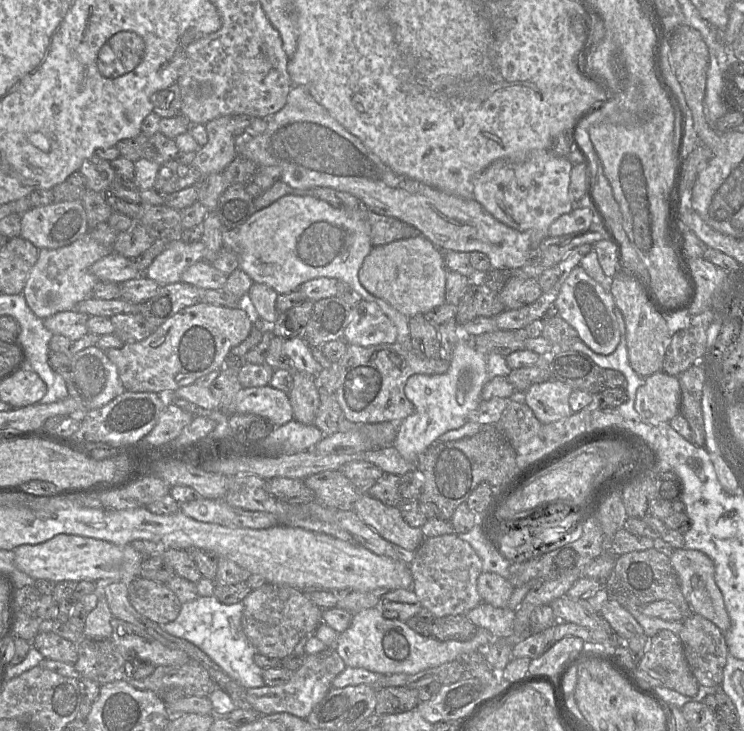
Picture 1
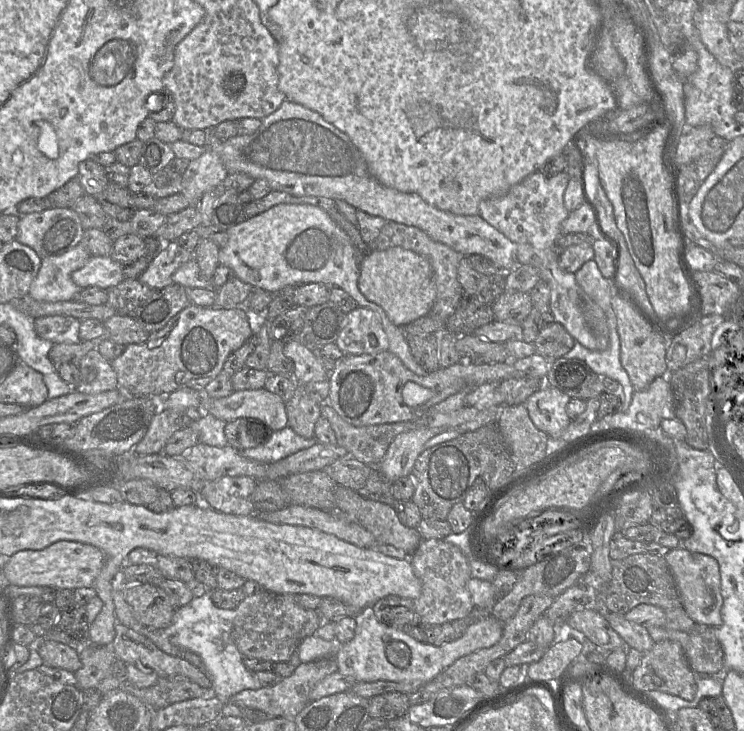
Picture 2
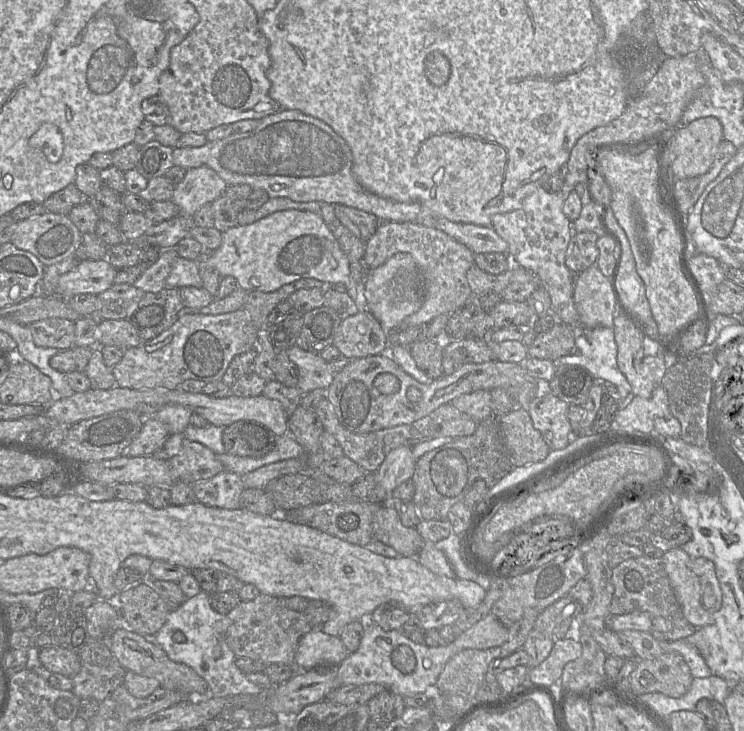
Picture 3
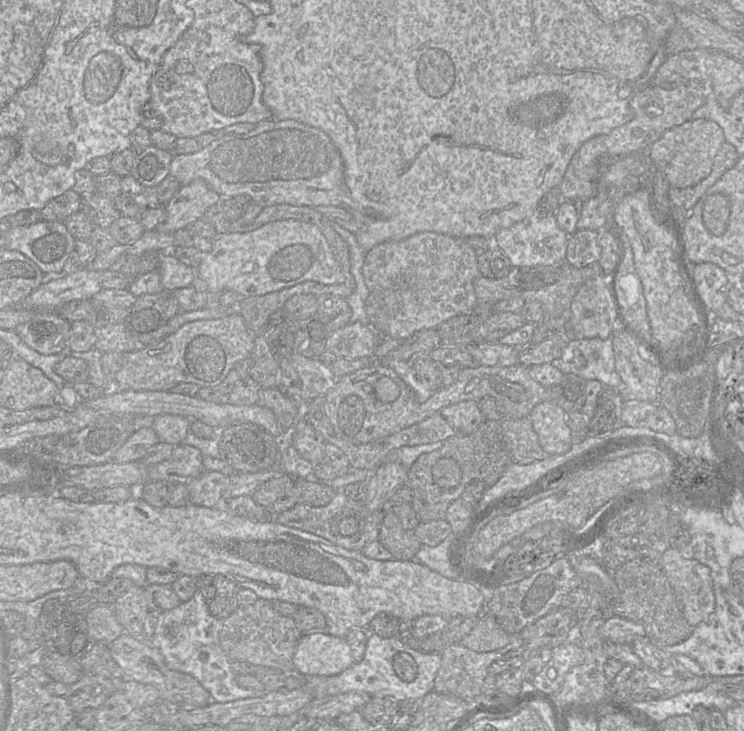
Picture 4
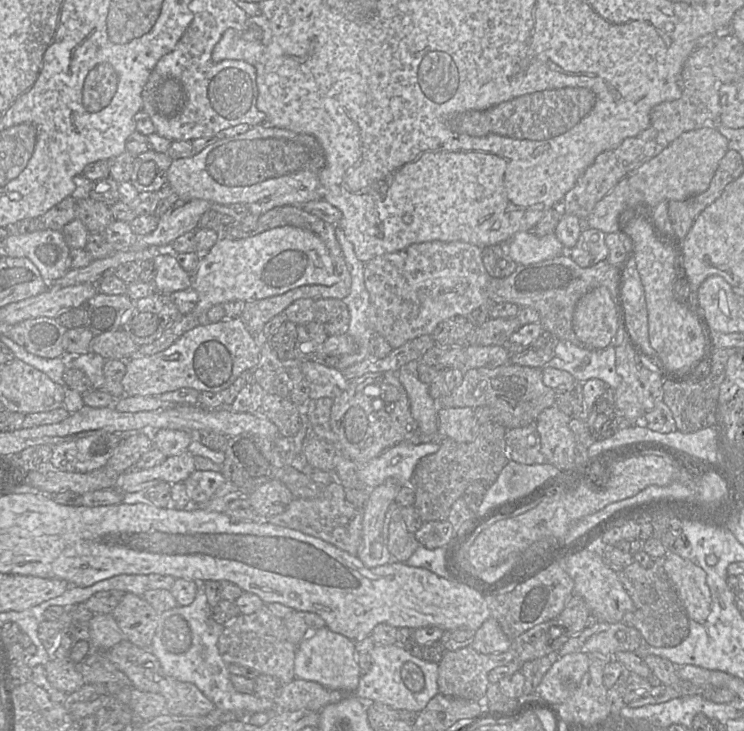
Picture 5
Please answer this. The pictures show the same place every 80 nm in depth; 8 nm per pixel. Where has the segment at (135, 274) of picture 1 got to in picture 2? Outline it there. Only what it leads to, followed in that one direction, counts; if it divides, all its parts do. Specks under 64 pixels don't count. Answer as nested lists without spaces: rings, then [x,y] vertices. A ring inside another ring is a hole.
[[[91,256],[71,277],[80,289],[98,287],[108,290],[124,279],[123,265],[110,256]]]

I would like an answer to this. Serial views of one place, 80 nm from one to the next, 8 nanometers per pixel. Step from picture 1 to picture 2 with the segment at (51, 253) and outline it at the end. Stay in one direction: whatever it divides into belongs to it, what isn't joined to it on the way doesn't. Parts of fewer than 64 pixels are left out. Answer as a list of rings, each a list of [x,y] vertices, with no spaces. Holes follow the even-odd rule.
[[[80,243],[59,256],[41,259],[41,266],[32,282],[28,297],[40,302],[77,299],[81,290],[72,280],[72,273],[82,268],[91,255]]]

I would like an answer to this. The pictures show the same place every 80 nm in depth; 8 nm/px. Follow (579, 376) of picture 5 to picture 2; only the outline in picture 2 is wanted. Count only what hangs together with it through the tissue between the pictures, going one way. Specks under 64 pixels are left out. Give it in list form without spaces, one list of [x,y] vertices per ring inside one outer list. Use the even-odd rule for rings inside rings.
[[[612,304],[605,311],[609,327],[609,345],[603,351],[593,351],[575,341],[573,347],[563,357],[584,361],[595,373],[616,380],[623,389],[624,401],[619,407],[626,412],[631,404],[634,388],[629,376],[620,362],[620,338],[617,330],[616,315]]]

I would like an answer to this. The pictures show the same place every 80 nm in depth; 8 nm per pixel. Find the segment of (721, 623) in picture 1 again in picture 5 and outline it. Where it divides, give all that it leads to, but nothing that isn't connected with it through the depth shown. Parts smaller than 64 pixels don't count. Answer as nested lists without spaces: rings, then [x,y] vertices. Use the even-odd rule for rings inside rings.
[[[674,552],[666,554],[664,569],[689,620],[705,622],[711,610],[712,600],[706,572]]]

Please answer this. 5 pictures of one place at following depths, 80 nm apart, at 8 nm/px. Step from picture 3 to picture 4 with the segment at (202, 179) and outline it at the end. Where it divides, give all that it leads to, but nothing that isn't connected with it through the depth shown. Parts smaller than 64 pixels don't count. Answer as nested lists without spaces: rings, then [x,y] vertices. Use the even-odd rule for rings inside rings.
[[[194,180],[182,186],[166,207],[166,218],[155,229],[158,232],[175,234],[177,231],[193,225],[203,217],[221,196],[213,191],[205,181]]]

